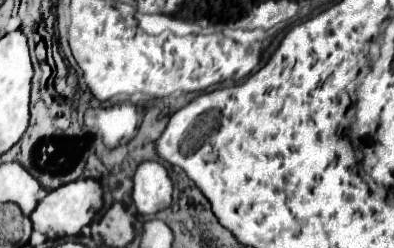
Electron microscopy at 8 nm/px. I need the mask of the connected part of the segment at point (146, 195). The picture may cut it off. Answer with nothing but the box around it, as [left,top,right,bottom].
[132,163,172,215]

